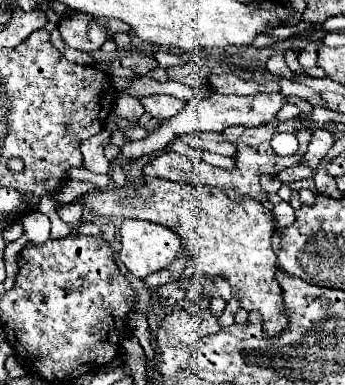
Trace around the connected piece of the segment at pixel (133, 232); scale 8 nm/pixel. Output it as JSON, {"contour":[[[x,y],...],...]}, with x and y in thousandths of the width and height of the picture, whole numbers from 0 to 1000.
{"contour":[[[362,571],[351,587],[351,655],[345,655],[345,675],[357,681],[357,691],[374,701],[380,717],[414,727],[432,712],[472,701],[478,691],[490,696],[490,686],[525,660],[525,618],[513,618],[513,608],[501,608],[496,597],[478,597],[472,587],[438,582],[438,577],[409,577],[409,571]]]}

